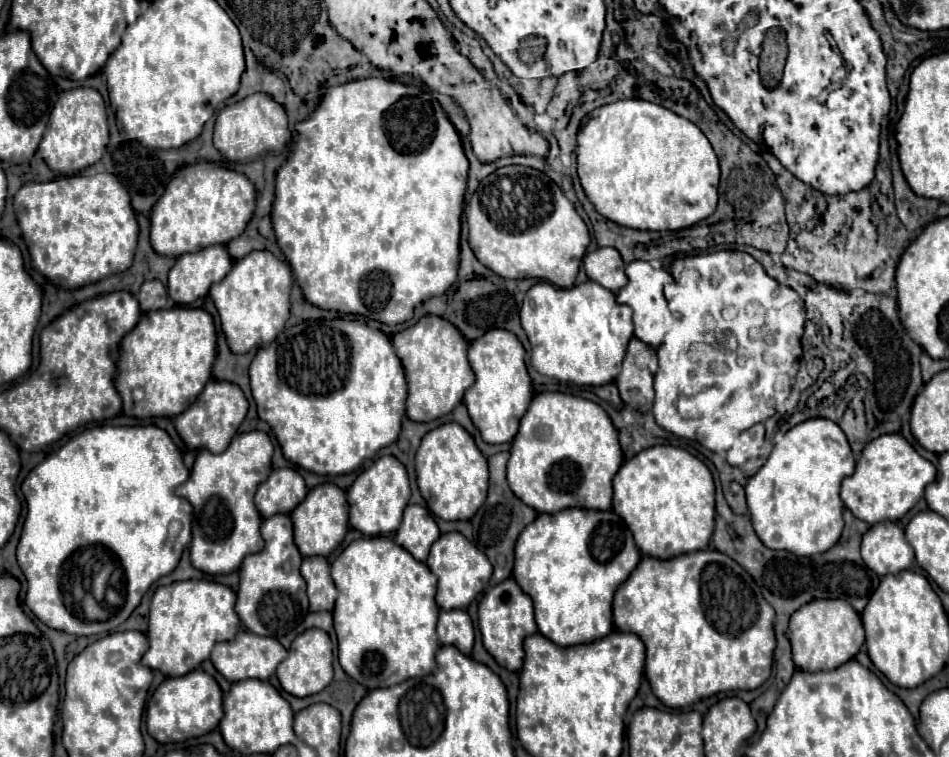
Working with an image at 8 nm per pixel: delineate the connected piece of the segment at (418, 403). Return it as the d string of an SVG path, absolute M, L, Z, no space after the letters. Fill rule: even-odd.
M430 314L420 318L414 326L394 334L392 344L406 372L406 414L412 422L432 422L452 412L462 402L464 392L474 384L474 372L466 358L468 342L458 334L456 326L450 326L440 316Z

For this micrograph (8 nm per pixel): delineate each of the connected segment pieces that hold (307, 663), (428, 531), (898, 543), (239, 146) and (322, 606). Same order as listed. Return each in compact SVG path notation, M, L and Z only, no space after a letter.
M322 630L302 632L292 642L292 646L288 650L288 658L276 670L280 686L296 698L304 698L304 696L310 696L310 694L324 690L330 684L332 674L334 674L332 672L332 642L330 642L328 634L322 632Z
M410 504L404 510L404 520L394 536L394 542L408 550L418 562L426 562L430 546L440 538L438 524L424 506Z
M886 520L886 522L874 524L864 534L862 560L878 576L898 574L902 570L912 568L914 550L906 542L902 528Z
M252 94L240 102L228 104L220 110L214 128L214 146L232 162L252 162L268 152L282 150L290 140L288 120L284 108L268 94Z
M318 556L304 558L300 574L308 584L310 610L312 612L320 612L320 610L332 612L338 590L330 578L330 566L328 566L326 558L318 558Z

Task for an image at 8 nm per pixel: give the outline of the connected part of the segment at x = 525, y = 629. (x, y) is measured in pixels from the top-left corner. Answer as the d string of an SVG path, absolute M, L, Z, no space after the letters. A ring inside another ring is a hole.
M506 578L498 586L490 588L486 596L482 598L478 606L478 626L482 632L484 648L490 652L490 656L506 670L520 672L524 650L522 642L526 636L536 634L536 622L534 622L534 610L532 610L532 598L526 596L520 586L514 582L514 578Z

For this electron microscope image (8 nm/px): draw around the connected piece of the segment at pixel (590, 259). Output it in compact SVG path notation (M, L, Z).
M598 248L584 256L584 270L590 280L608 288L610 292L618 292L626 286L628 278L624 274L624 262L618 250Z

